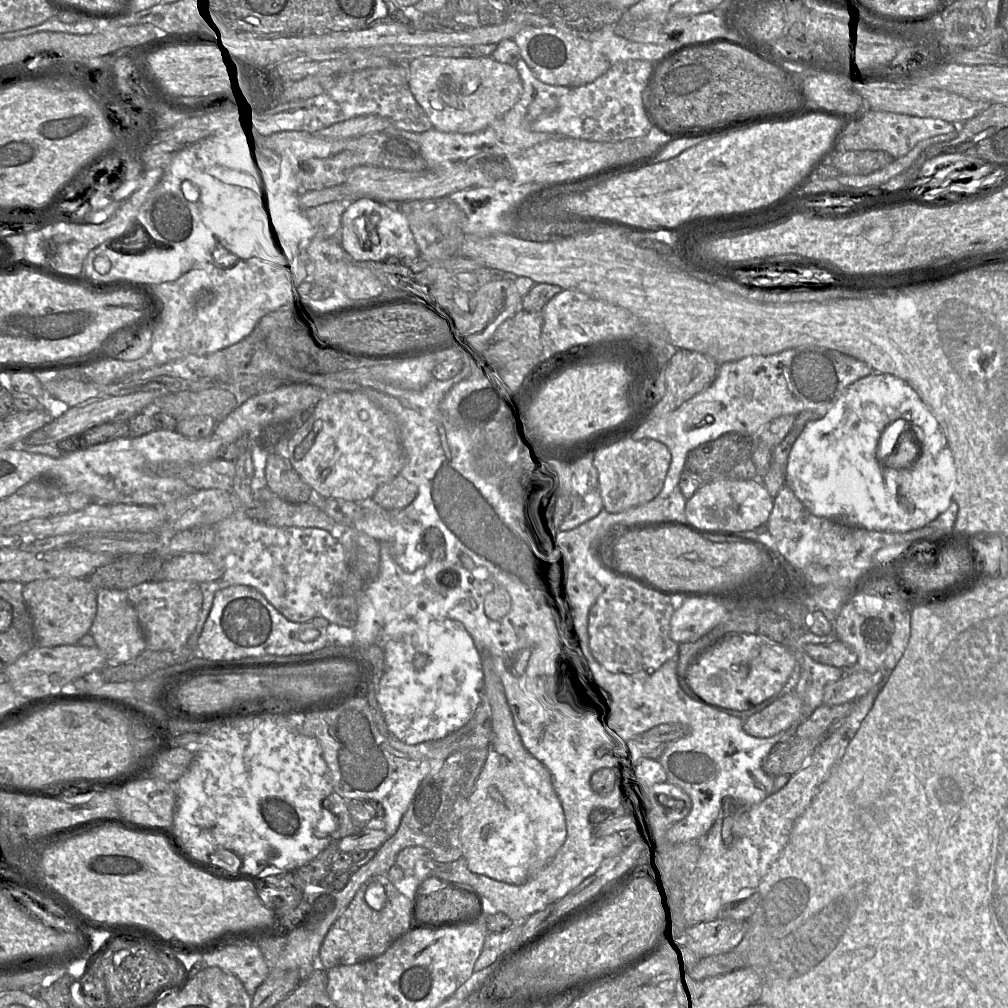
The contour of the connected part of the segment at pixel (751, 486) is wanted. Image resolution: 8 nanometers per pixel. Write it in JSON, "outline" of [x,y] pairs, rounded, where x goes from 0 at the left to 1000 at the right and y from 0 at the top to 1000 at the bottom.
{"outline":[[[712,474],[697,479],[683,495],[681,513],[695,525],[718,525],[723,528],[747,527],[762,519],[768,494],[758,480],[751,475]]]}

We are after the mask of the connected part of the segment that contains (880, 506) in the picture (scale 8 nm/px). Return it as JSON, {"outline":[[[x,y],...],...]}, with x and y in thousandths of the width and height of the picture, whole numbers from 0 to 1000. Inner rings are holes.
{"outline":[[[866,369],[858,373],[846,381],[844,381],[838,390],[830,397],[830,399],[812,417],[803,419],[794,432],[789,437],[784,446],[780,464],[779,464],[779,478],[785,484],[791,494],[798,500],[798,502],[808,511],[832,517],[837,521],[846,521],[846,523],[856,523],[861,526],[881,527],[881,528],[901,528],[913,525],[926,516],[933,510],[938,508],[945,497],[945,490],[948,485],[948,466],[944,453],[944,449],[937,433],[937,430],[932,423],[930,417],[914,397],[912,392],[896,377],[885,372],[872,369]],[[886,420],[898,421],[901,420],[902,425],[907,430],[911,438],[911,448],[908,450],[906,459],[896,463],[884,463],[877,457],[870,453],[872,437],[877,427]]]}

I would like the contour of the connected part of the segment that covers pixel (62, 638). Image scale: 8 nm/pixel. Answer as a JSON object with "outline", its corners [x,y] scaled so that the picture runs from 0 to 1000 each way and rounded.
{"outline":[[[60,572],[35,575],[24,579],[22,588],[33,613],[37,640],[76,640],[79,634],[88,629],[96,607],[96,589],[87,573]]]}

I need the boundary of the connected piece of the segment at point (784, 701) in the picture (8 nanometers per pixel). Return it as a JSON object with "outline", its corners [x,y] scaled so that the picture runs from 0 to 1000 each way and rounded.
{"outline":[[[789,687],[776,688],[756,704],[744,709],[738,717],[746,730],[761,732],[784,723],[796,711],[797,695]]]}

